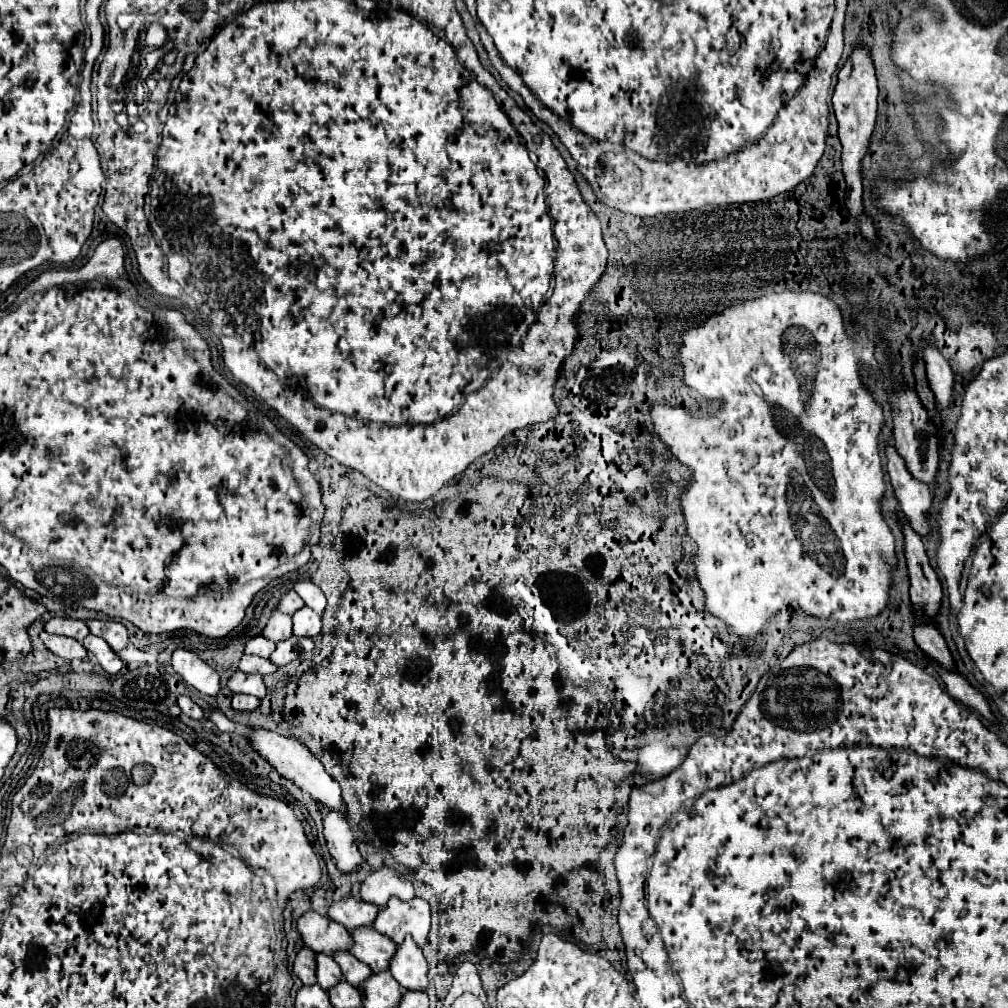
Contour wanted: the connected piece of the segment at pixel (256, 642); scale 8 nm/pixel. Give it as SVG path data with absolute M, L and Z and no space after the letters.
M263 635L253 637L247 645L245 645L245 653L253 653L259 657L269 657L275 651L275 643L271 639L265 639Z

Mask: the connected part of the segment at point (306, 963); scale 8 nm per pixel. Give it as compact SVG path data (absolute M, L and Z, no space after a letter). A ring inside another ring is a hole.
M303 947L297 953L297 959L293 963L293 973L303 981L303 985L315 985L315 953L309 951L309 947Z

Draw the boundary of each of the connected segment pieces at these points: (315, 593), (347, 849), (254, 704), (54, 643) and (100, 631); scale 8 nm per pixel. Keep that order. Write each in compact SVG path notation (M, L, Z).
M299 581L299 583L295 585L295 591L299 593L299 597L301 597L311 609L315 609L315 611L319 611L319 613L325 609L325 605L327 605L325 595L323 595L323 591L321 591L315 583L311 583L311 581Z
M323 811L323 825L325 825L325 839L331 857L337 861L337 869L345 875L355 875L359 871L359 863L363 861L351 827L347 825L345 817L333 811Z
M243 693L233 695L233 701L231 701L233 709L237 709L237 711L253 711L259 707L259 703L261 703L259 699L255 699L251 695L243 695Z
M41 631L39 635L45 643L45 647L49 651L53 651L55 655L63 657L65 661L73 661L73 659L85 659L87 657L87 649L77 641L77 639L71 639L71 637L63 637L63 635L51 635L47 631Z
M89 619L87 625L89 625L89 631L93 635L103 637L115 653L119 653L127 645L129 637L127 637L127 629L125 629L125 625L121 621L113 621L113 619Z

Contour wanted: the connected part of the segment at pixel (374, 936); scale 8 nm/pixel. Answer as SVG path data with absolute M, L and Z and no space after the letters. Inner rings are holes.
M359 927L351 933L353 947L351 955L355 955L361 963L369 965L373 973L383 973L389 969L389 961L393 959L397 947L385 935L379 935L373 927Z

